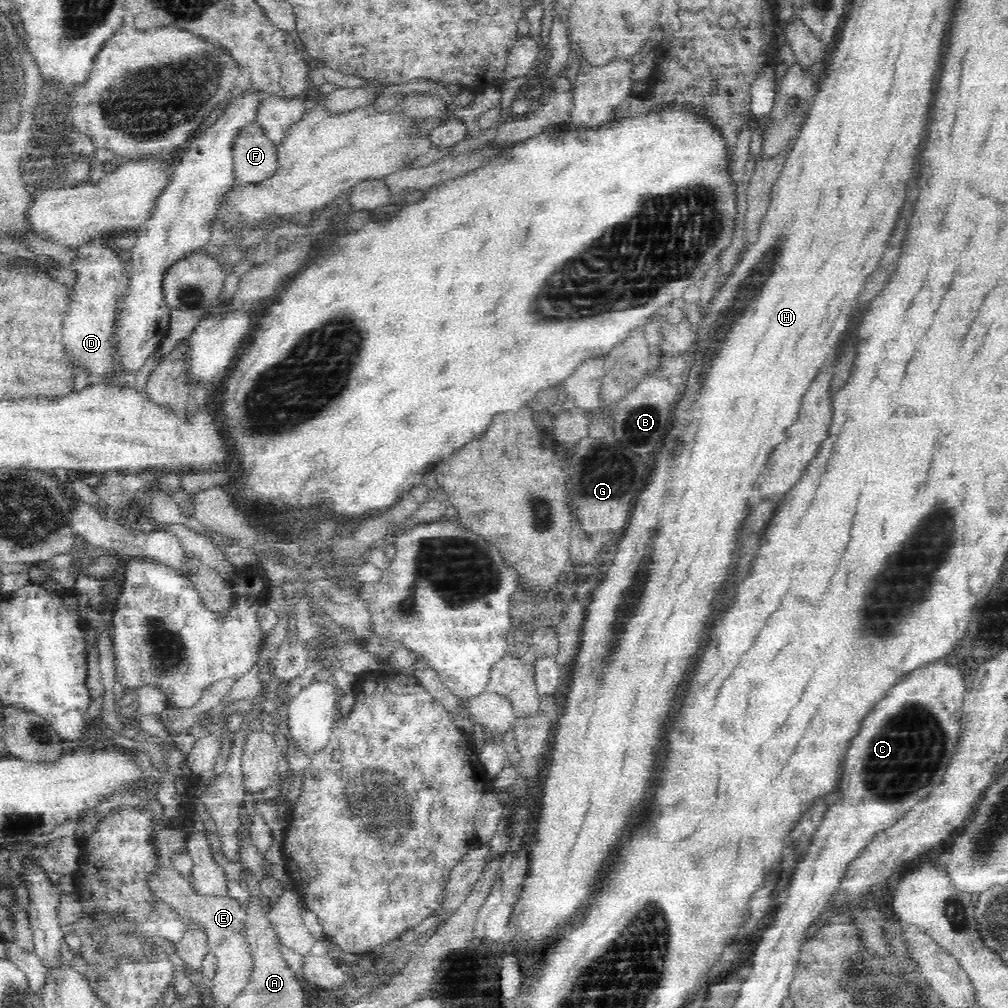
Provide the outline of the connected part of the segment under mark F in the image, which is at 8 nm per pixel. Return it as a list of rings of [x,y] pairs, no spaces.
[[[258,122],[248,124],[236,136],[234,172],[245,184],[260,183],[276,174],[278,149]]]

